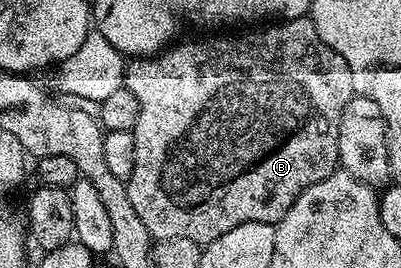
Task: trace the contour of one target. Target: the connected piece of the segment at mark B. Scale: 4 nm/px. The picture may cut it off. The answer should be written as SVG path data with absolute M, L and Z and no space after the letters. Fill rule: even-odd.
M311 16L293 17L269 25L272 25L269 29L260 29L257 33L244 33L241 37L212 37L216 35L208 35L205 41L184 41L181 45L173 44L171 47L165 48L155 55L138 57L129 60L127 64L125 64L123 88L131 91L134 99L138 101L138 123L134 123L134 127L132 128L132 134L134 135L134 171L128 176L126 184L128 194L130 195L130 203L134 203L134 211L138 211L138 219L142 219L142 223L146 223L146 231L150 231L150 235L156 241L194 239L194 243L198 243L203 247L209 245L214 239L218 239L218 235L226 235L226 231L234 231L234 227L238 227L242 223L266 223L267 225L275 225L277 221L283 219L286 211L290 211L290 207L300 198L302 191L314 187L314 183L318 183L322 179L329 177L330 174L336 172L340 164L338 153L339 124L342 123L343 109L350 103L354 96L354 90L352 90L354 70L344 56L329 47L322 39L322 35L318 35Z

